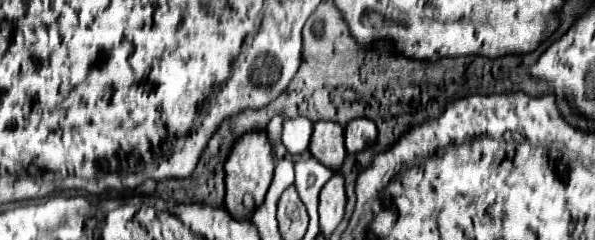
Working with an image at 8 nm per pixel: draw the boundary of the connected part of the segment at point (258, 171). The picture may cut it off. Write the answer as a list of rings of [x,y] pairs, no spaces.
[[[252,131],[252,133],[244,135],[240,141],[236,141],[224,169],[226,169],[226,201],[224,201],[226,211],[234,219],[248,219],[250,211],[244,209],[242,197],[246,193],[252,193],[256,207],[258,207],[264,201],[266,191],[268,191],[272,177],[274,177],[274,155],[272,155],[272,147],[268,143],[266,131]]]

